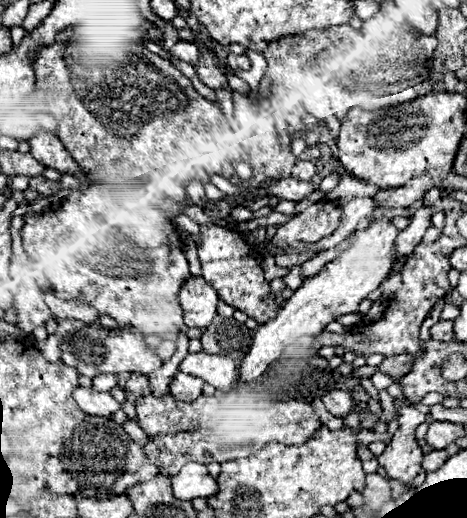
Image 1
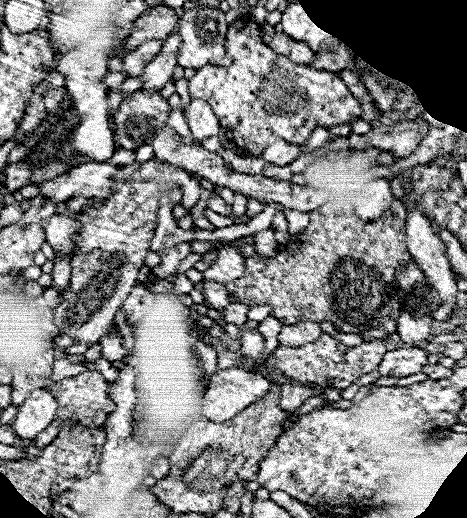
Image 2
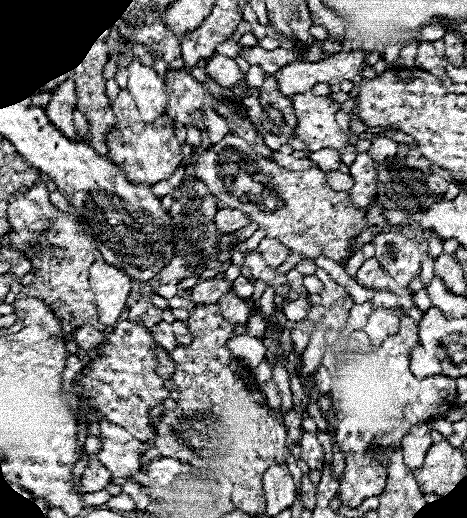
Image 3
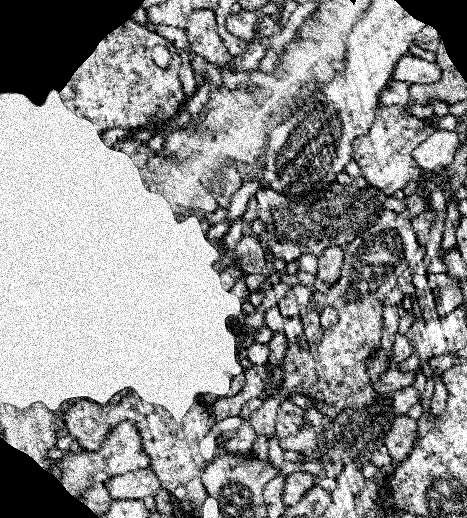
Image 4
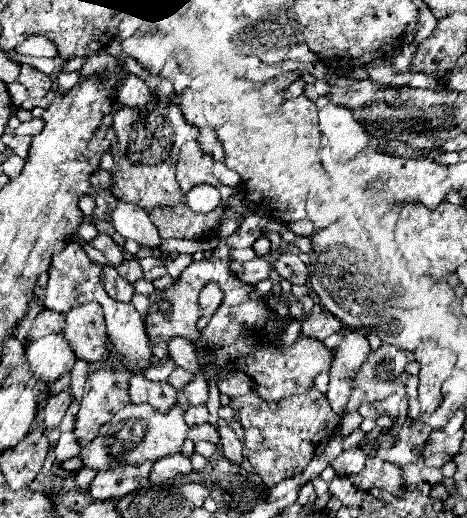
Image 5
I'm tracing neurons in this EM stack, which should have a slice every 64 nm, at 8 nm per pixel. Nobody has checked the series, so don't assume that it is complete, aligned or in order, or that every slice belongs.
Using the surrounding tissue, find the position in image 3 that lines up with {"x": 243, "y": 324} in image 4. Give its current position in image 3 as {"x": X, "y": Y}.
{"x": 281, "y": 297}

